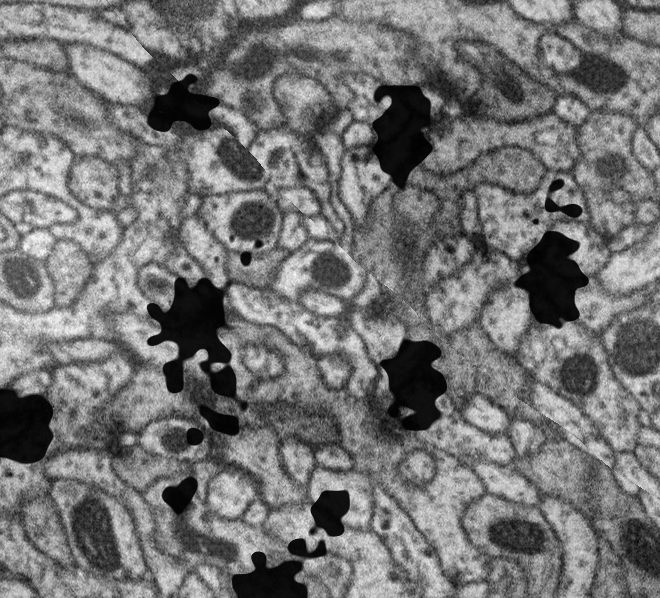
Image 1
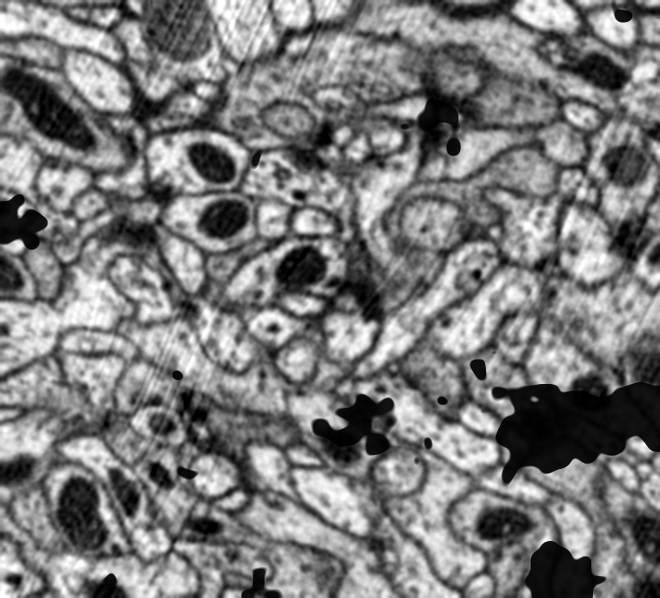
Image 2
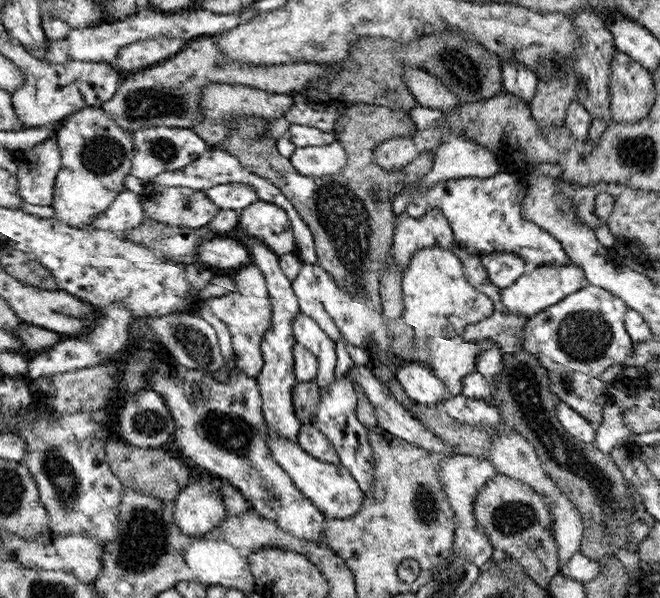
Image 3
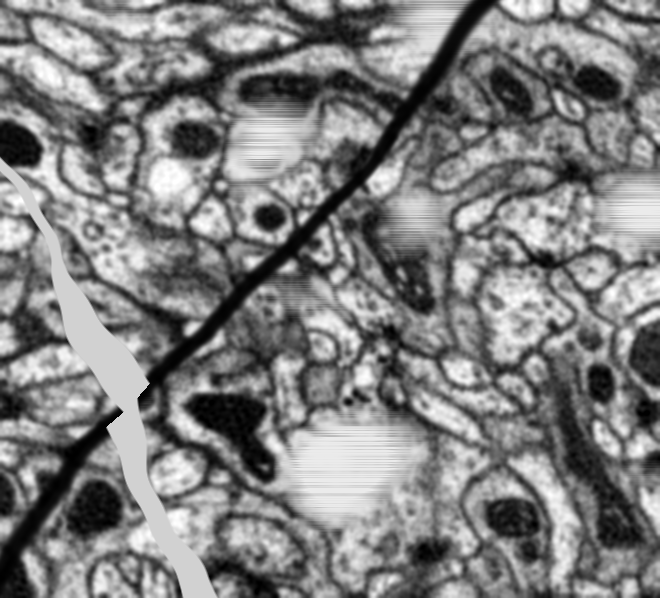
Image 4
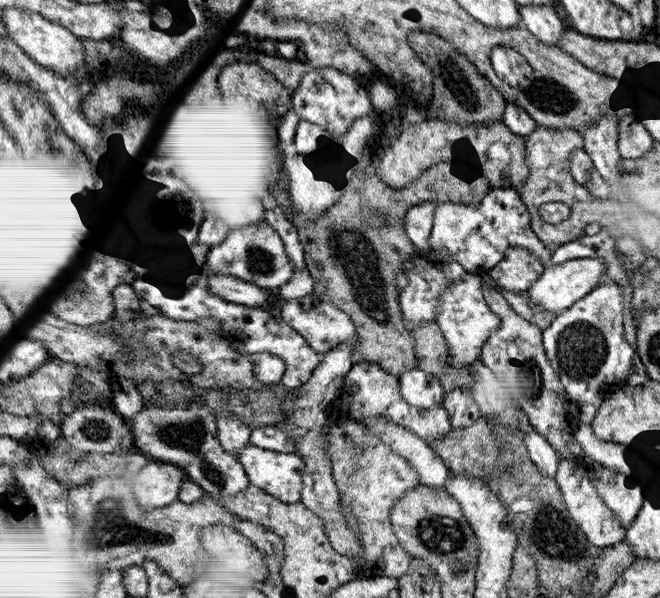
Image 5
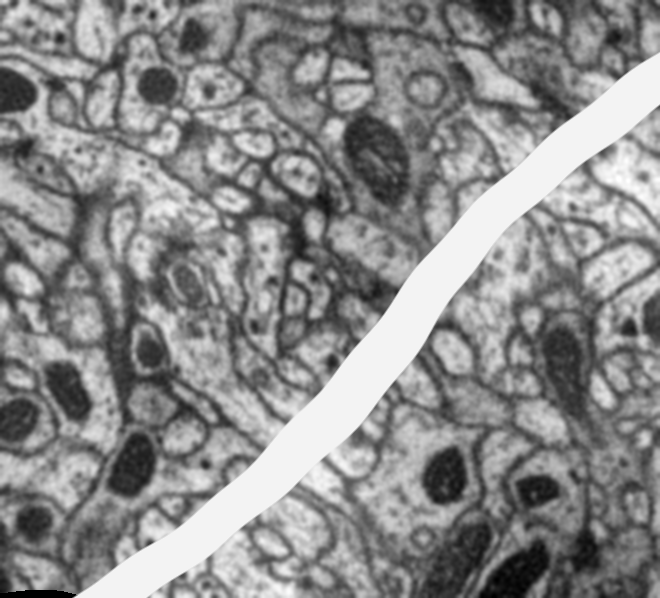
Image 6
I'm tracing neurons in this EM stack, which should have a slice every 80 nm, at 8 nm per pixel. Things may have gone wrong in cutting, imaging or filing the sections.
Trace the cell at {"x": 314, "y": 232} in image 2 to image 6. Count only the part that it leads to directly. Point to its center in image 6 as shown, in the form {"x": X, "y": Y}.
{"x": 260, "y": 146}

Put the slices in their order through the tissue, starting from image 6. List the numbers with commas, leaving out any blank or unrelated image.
6, 3, 4, 5, 1, 2

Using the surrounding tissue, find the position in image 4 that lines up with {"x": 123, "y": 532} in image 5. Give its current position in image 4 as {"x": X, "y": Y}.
{"x": 116, "y": 514}

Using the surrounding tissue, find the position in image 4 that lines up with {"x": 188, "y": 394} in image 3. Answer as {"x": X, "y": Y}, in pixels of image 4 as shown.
{"x": 187, "y": 377}

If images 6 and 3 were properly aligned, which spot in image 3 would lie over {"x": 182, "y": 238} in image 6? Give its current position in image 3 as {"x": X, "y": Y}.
{"x": 196, "y": 307}

